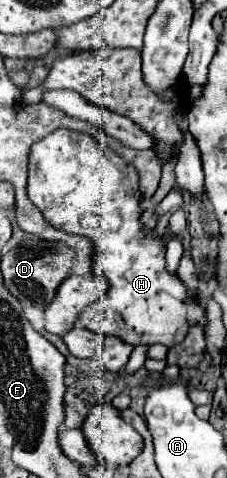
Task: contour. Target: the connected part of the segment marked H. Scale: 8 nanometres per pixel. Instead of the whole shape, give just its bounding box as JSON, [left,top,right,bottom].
[27,130,207,348]

